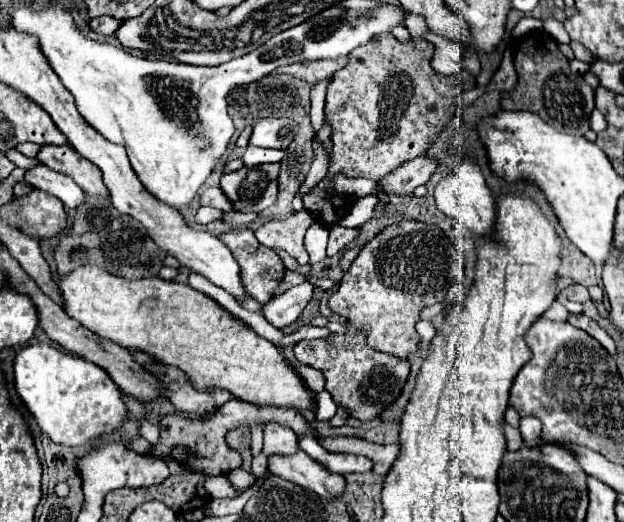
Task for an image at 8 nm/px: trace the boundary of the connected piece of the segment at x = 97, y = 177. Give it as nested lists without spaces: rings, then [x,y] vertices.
[[[45,145],[45,147],[41,147],[37,159],[43,165],[47,165],[59,173],[73,177],[77,181],[77,185],[81,185],[81,189],[85,189],[87,195],[109,199],[109,191],[103,185],[101,171],[91,161],[77,157],[77,153],[73,153],[73,147],[71,149],[63,149],[63,147],[57,149],[53,145]]]

